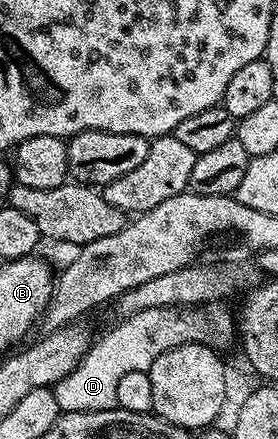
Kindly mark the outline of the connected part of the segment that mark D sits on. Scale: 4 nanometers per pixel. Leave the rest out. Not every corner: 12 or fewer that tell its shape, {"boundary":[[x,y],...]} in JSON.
{"boundary":[[197,307],[119,319],[55,384],[62,412],[118,407],[123,374],[176,346],[236,340]]}

